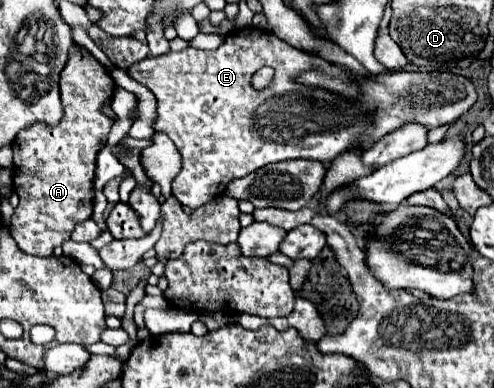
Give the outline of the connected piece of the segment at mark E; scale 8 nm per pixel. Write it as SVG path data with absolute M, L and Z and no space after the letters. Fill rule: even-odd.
M254 26L242 28L240 32L230 32L224 42L216 50L196 50L186 48L180 52L166 52L162 56L148 56L138 64L128 68L128 76L138 84L146 86L156 96L156 120L154 130L164 132L176 144L182 156L182 168L178 176L172 180L172 194L190 208L200 208L218 194L226 190L226 186L242 178L266 164L310 158L320 162L330 162L338 154L350 148L370 148L376 138L382 138L390 130L406 122L418 122L422 126L436 128L442 124L452 124L462 114L474 106L478 94L474 82L460 74L452 72L390 72L382 74L382 78L370 76L362 84L360 100L346 100L344 96L334 96L334 92L324 92L318 88L308 88L294 82L302 70L318 68L324 74L340 74L342 68L336 64L328 64L328 60L316 58L304 50L298 50L284 40L276 38L272 32L258 30ZM270 66L274 68L274 78L270 86L262 90L254 90L252 76L258 68Z

